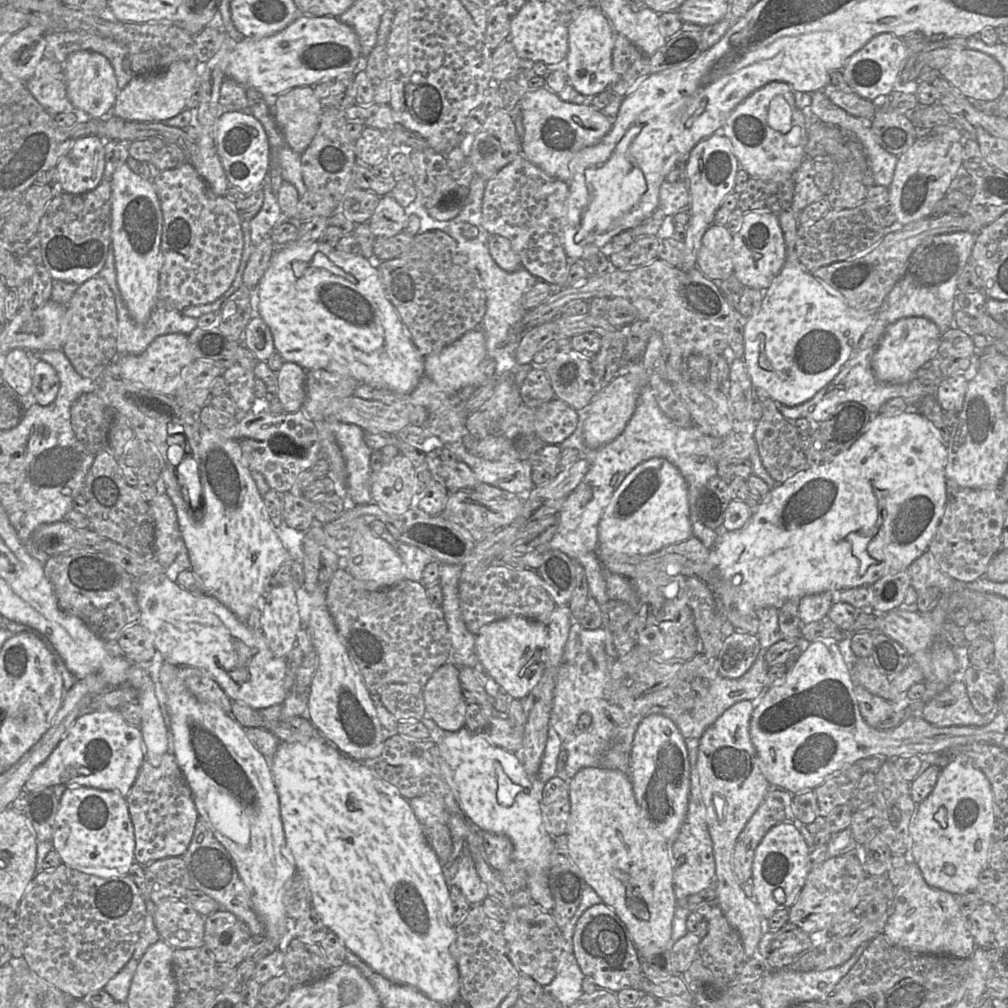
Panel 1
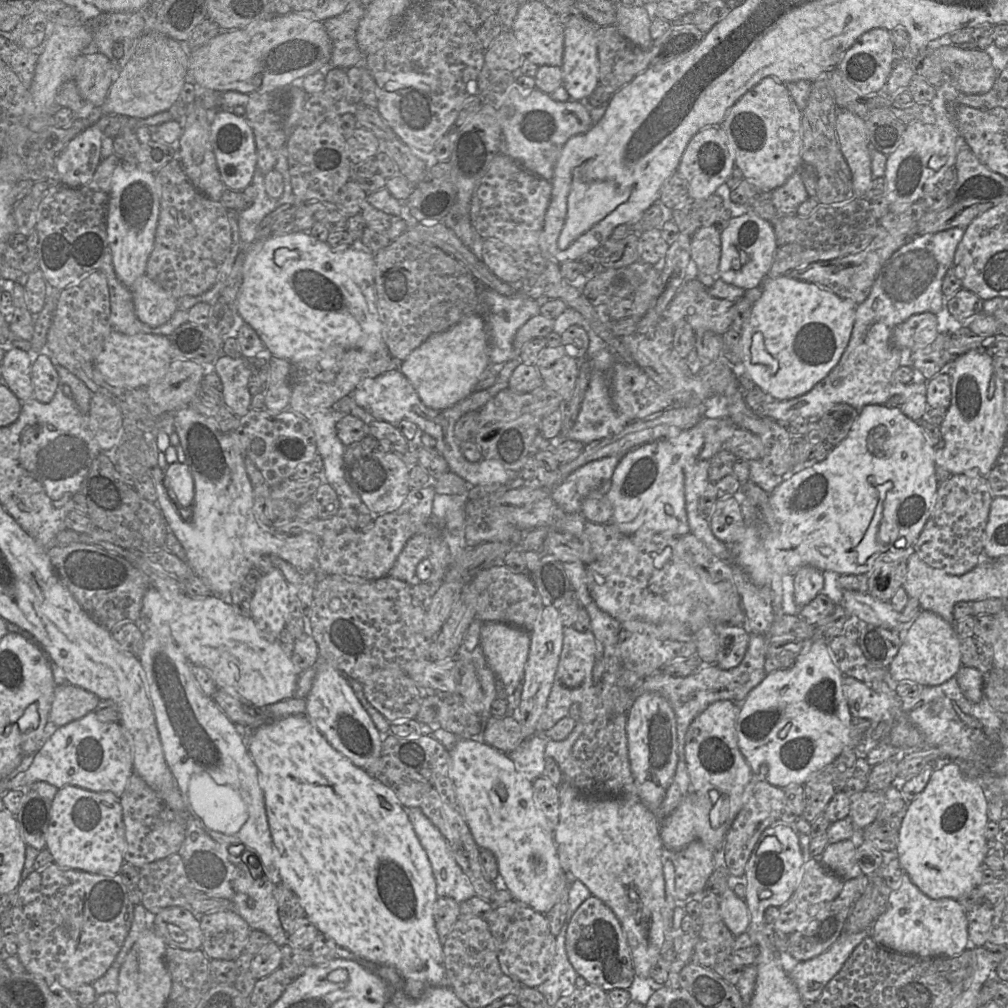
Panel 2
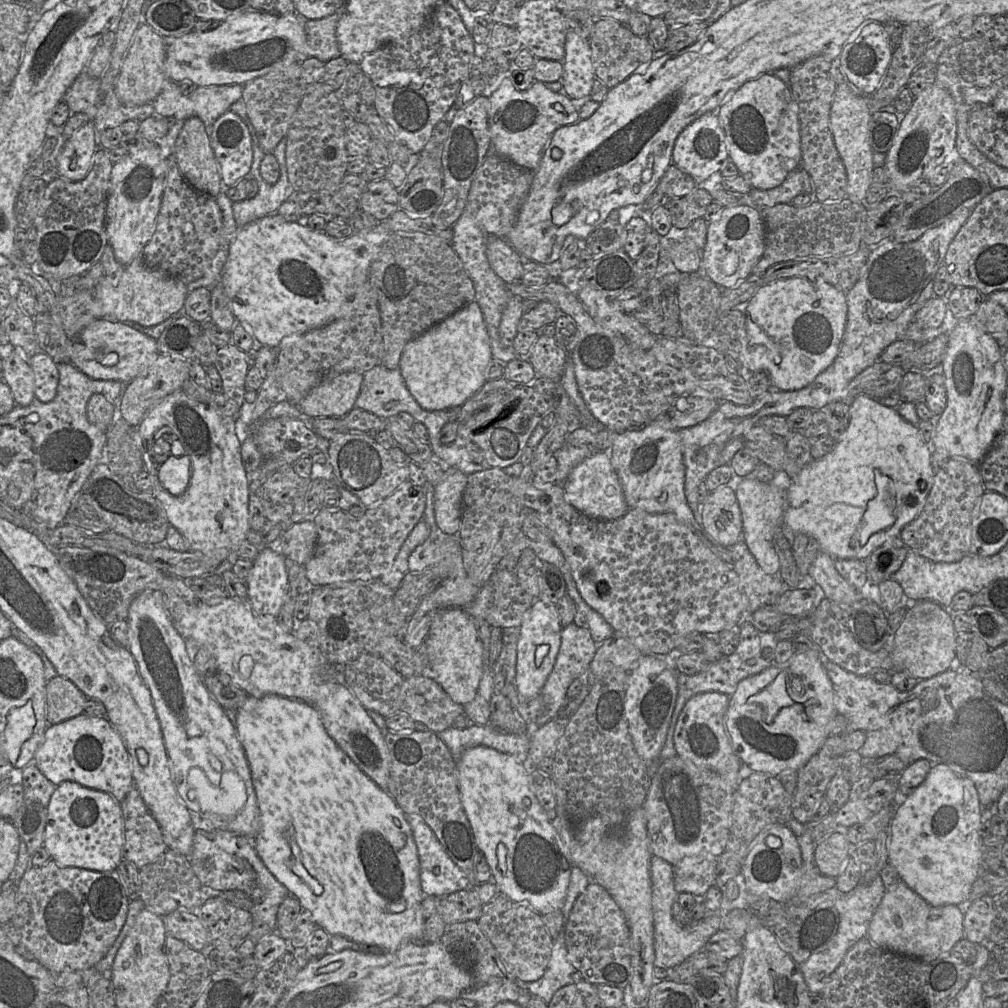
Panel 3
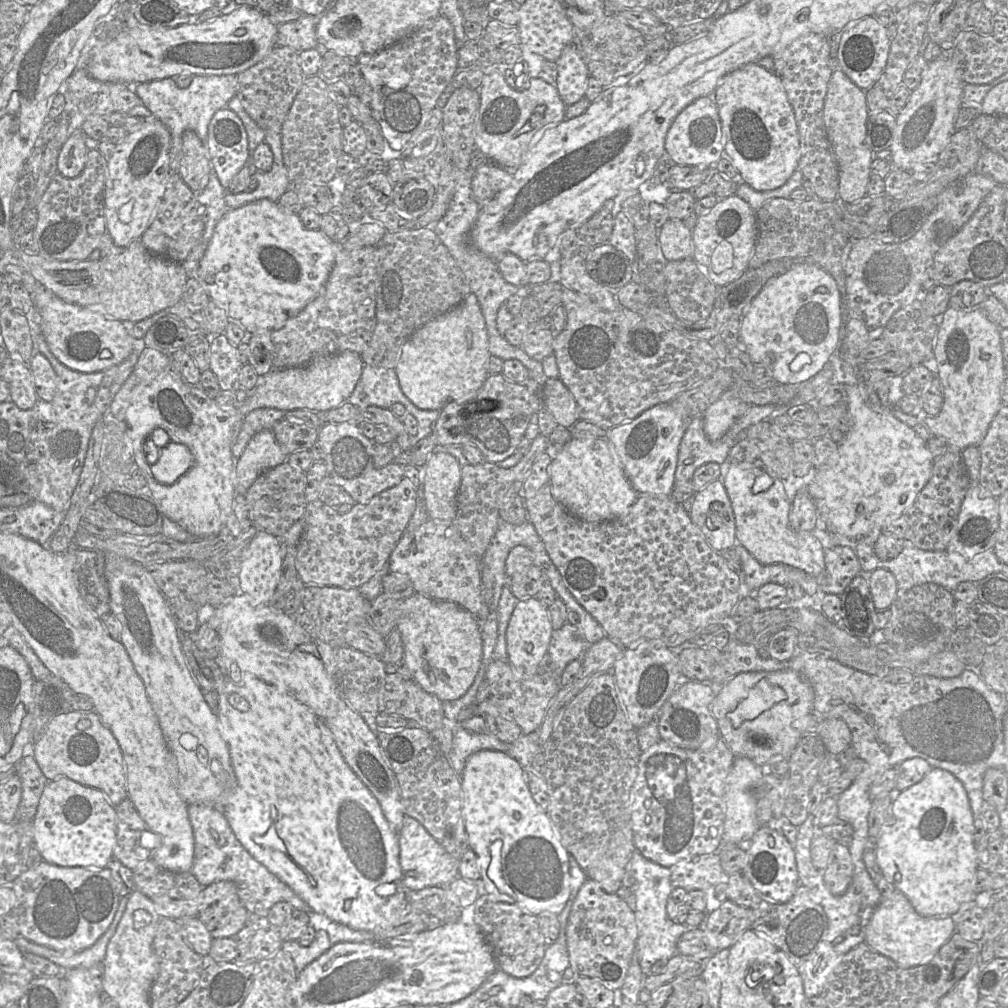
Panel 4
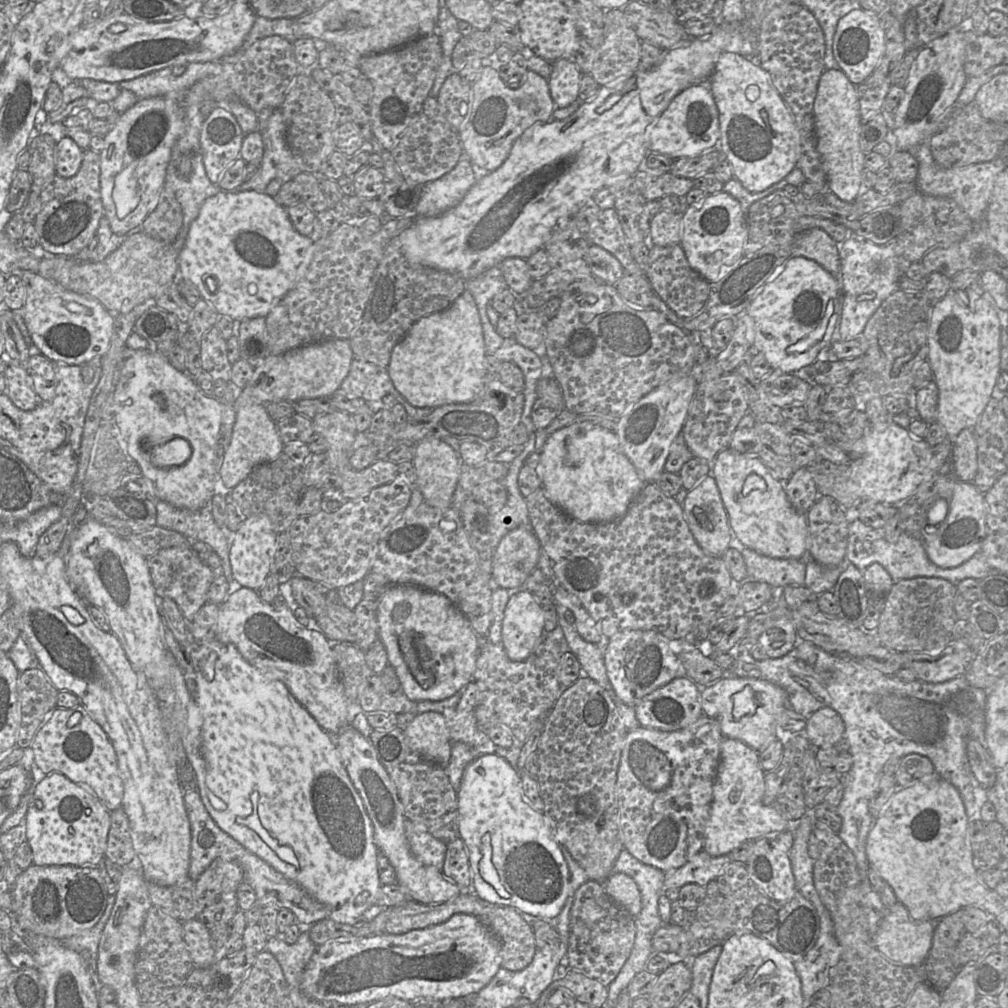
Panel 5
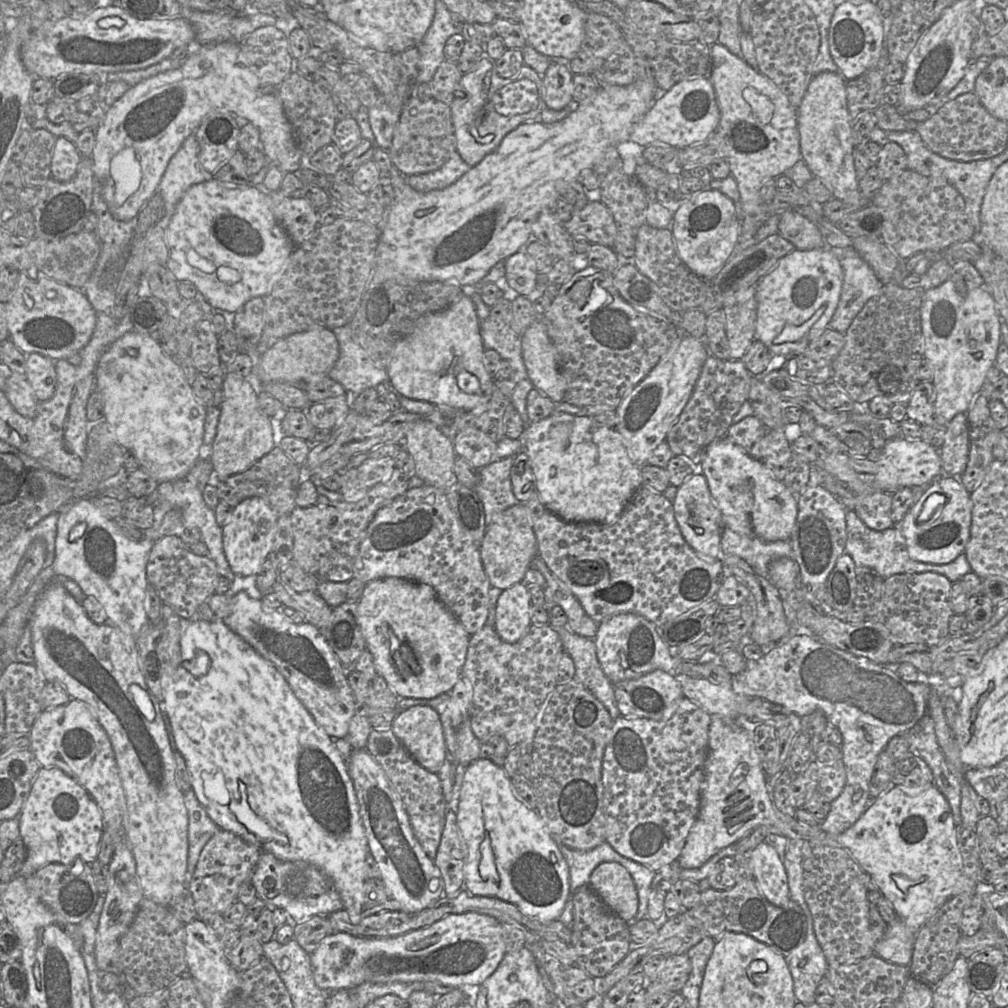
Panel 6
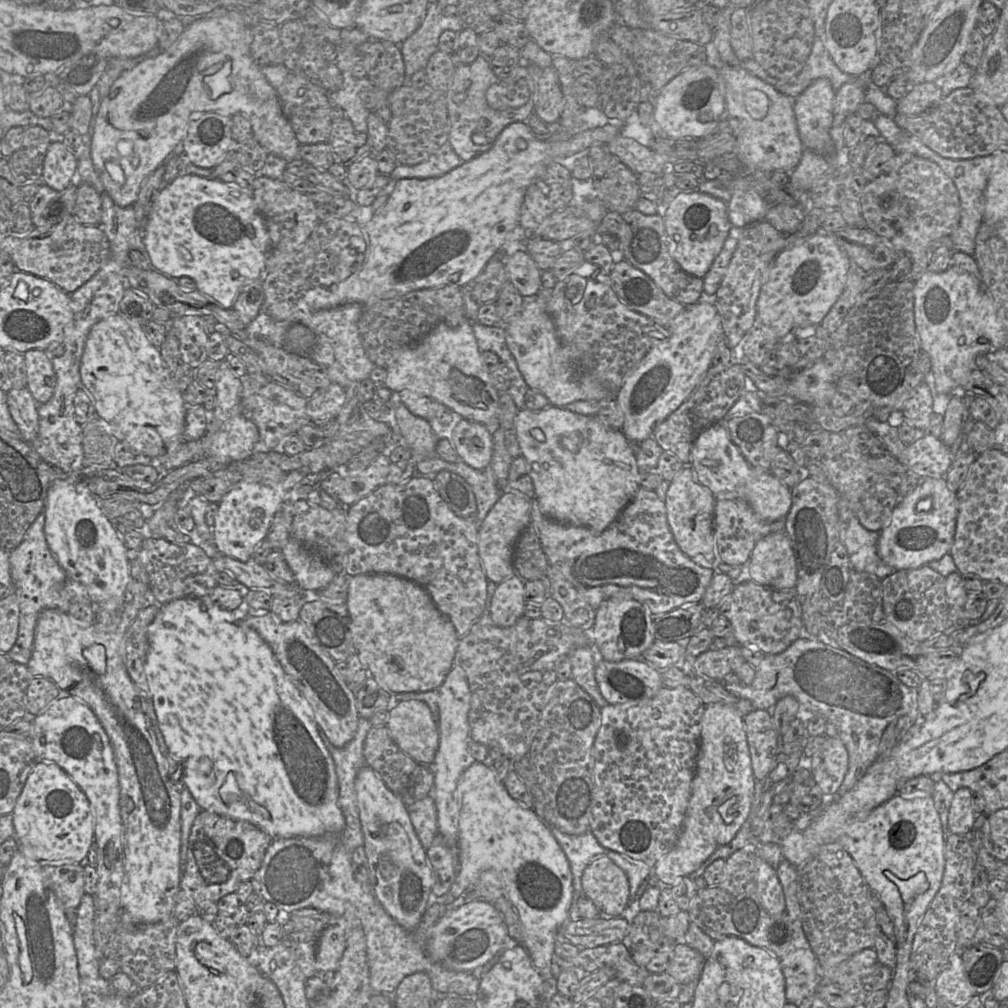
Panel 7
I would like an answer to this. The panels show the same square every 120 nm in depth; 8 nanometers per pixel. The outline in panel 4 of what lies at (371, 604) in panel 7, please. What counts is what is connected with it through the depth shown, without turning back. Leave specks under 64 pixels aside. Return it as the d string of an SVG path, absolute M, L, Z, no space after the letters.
M418 592L404 600L402 604L402 611L397 621L396 629L398 630L404 646L403 664L410 670L413 679L428 693L435 695L442 702L457 700L462 697L473 684L475 677L482 664L482 637L481 626L479 622L466 609L451 601L441 601L430 598Z

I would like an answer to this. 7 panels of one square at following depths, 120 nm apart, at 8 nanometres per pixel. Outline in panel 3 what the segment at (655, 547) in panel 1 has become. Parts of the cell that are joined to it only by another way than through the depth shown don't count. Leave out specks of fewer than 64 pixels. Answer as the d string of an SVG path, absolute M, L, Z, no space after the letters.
M649 423L641 428L610 432L609 455L614 471L622 485L629 509L651 514L672 513L677 520L689 527L702 542L722 561L734 564L730 551L716 543L694 519L684 494L685 466L682 444L677 430L662 428Z

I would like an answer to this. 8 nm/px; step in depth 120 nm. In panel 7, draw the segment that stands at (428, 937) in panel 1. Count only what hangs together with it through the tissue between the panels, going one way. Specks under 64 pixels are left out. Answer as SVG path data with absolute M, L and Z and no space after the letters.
M208 596L185 597L160 605L148 628L149 649L145 662L145 675L159 730L170 754L181 763L185 786L196 803L202 810L250 822L273 839L341 832L345 827L345 818L338 804L339 788L335 764L320 737L313 710L288 678L270 646L245 621L247 615L245 606L241 611L225 610L214 604Z

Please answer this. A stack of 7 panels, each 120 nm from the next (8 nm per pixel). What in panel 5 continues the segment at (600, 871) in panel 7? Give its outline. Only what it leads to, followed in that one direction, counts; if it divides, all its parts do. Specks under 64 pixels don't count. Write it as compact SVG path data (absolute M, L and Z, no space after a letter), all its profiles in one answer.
M613 873L603 883L612 900L624 908L632 917L641 911L641 894L635 881L627 874Z

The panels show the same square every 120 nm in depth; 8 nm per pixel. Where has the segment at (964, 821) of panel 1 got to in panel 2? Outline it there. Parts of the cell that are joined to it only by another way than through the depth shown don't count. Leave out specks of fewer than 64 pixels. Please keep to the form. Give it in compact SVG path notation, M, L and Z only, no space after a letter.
M954 761L936 768L926 787L910 801L903 818L895 850L903 871L932 899L959 899L979 885L987 851L988 797L981 785L962 772Z

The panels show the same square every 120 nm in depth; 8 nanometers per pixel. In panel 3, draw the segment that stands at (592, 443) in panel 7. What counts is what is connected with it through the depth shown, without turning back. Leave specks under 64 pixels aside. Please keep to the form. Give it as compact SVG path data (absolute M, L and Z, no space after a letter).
M595 450L593 454L577 464L562 484L564 499L581 514L592 519L615 520L628 511L623 489L618 475L613 469L608 451Z

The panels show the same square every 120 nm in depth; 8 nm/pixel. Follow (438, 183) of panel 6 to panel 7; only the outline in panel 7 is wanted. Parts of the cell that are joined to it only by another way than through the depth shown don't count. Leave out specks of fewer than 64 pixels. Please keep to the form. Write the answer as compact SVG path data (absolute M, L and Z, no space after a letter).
M446 143L428 160L422 163L412 166L397 164L389 177L392 180L439 177L462 165L464 162L455 153L452 146Z

